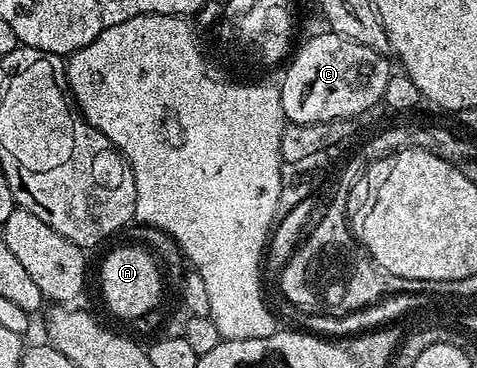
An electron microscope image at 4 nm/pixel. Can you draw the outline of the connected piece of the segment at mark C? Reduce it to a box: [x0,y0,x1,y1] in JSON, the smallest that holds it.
[280,31,392,125]

